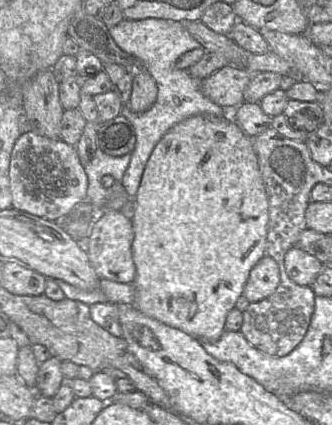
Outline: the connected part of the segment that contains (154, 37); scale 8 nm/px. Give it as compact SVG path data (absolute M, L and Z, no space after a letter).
M159 18L124 19L109 28L109 32L117 46L135 57L140 62L141 67L151 74L157 85L156 101L148 110L135 113L130 110L128 105L124 105L121 111L121 115L132 124L136 137L130 162L122 179L122 185L128 196L134 198L152 150L171 127L194 115L227 117L228 111L212 102L202 93L202 79L192 77L186 69L176 67L176 61L181 55L202 47L190 35L183 22Z

